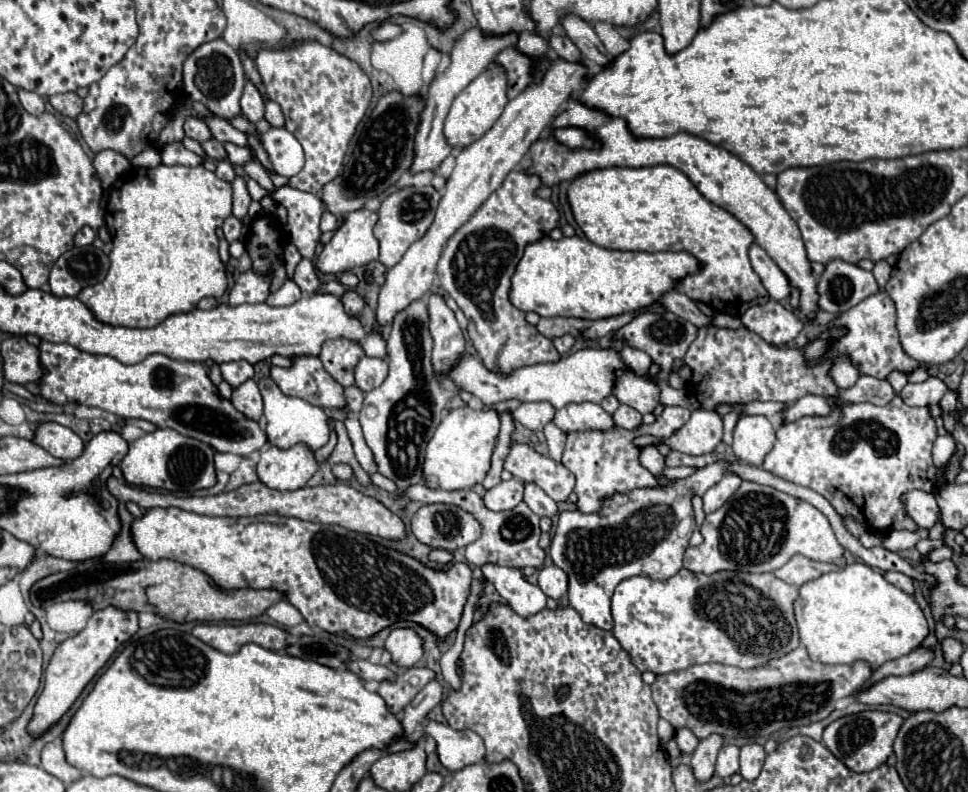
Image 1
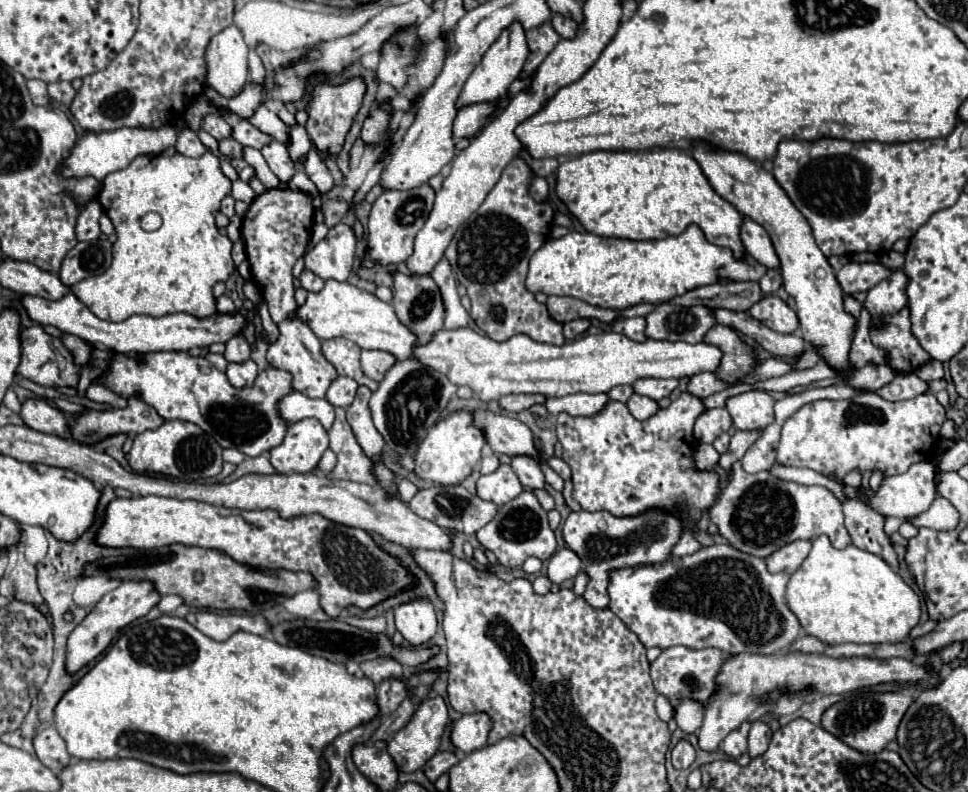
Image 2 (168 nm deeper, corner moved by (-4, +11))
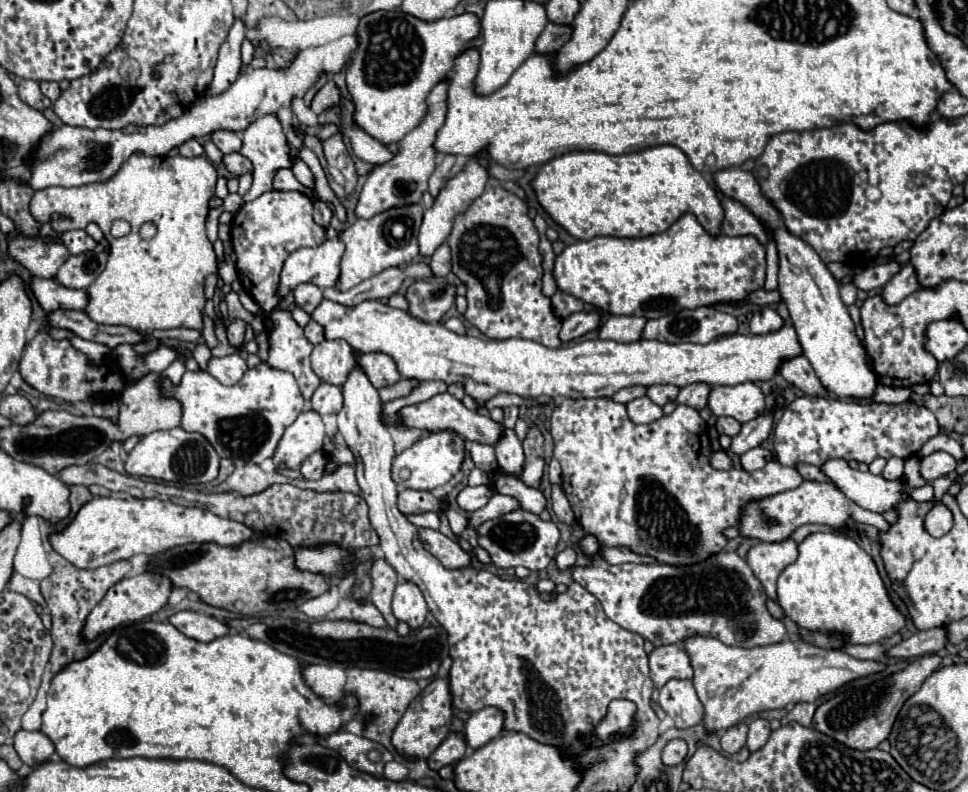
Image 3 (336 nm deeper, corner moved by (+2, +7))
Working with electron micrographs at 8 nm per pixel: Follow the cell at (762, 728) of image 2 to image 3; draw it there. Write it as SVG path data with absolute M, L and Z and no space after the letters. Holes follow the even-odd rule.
M757 718L757 720L749 722L749 734L747 734L747 748L749 748L749 752L759 750L767 742L769 734L771 734L771 728L769 728L767 720Z

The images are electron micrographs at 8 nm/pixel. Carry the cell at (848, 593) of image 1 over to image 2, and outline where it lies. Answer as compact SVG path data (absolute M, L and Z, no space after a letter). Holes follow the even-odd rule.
M825 534L813 540L809 556L801 568L791 574L787 584L787 606L809 636L821 638L821 642L833 646L843 642L903 642L921 616L919 596L883 558L853 544L837 550Z

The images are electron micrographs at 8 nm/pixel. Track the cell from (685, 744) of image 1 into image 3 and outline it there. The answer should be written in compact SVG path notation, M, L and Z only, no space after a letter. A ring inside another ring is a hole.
M671 680L663 686L659 696L659 706L667 716L675 720L677 728L691 728L703 718L703 704L699 702L693 682Z

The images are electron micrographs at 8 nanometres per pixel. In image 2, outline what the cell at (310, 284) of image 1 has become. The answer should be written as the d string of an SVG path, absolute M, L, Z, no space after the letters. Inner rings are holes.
M303 270L303 274L301 274L301 286L307 290L307 292L317 292L317 290L321 290L323 288L323 280L321 278L317 278L313 272L307 272L307 270Z

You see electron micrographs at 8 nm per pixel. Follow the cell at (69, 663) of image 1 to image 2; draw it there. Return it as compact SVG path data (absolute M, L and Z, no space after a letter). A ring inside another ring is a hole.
M125 580L119 584L119 588L115 588L113 592L105 594L95 608L85 616L85 620L71 632L69 640L67 640L67 672L77 672L79 668L83 668L85 664L89 664L91 660L95 660L115 638L115 634L127 626L129 622L145 616L153 606L157 606L159 602L159 594L153 586L153 582L149 580L141 580L141 582L133 582L133 580Z

